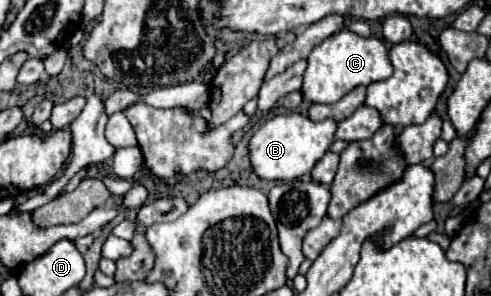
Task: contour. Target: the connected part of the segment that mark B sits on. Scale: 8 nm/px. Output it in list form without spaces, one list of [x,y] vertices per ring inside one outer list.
[[[299,112],[279,114],[267,120],[249,140],[249,154],[255,174],[265,180],[283,180],[283,182],[291,182],[303,174],[309,174],[333,144],[335,130],[337,130],[335,120],[329,118],[315,122]]]

